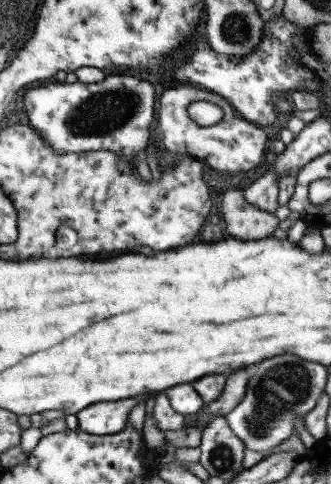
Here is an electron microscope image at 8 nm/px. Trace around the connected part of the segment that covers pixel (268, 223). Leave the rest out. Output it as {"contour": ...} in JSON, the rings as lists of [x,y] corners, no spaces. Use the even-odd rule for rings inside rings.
{"contour":[[[230,190],[222,196],[222,218],[227,238],[256,240],[269,237],[279,220],[274,213],[264,211],[244,199],[243,191]]]}

